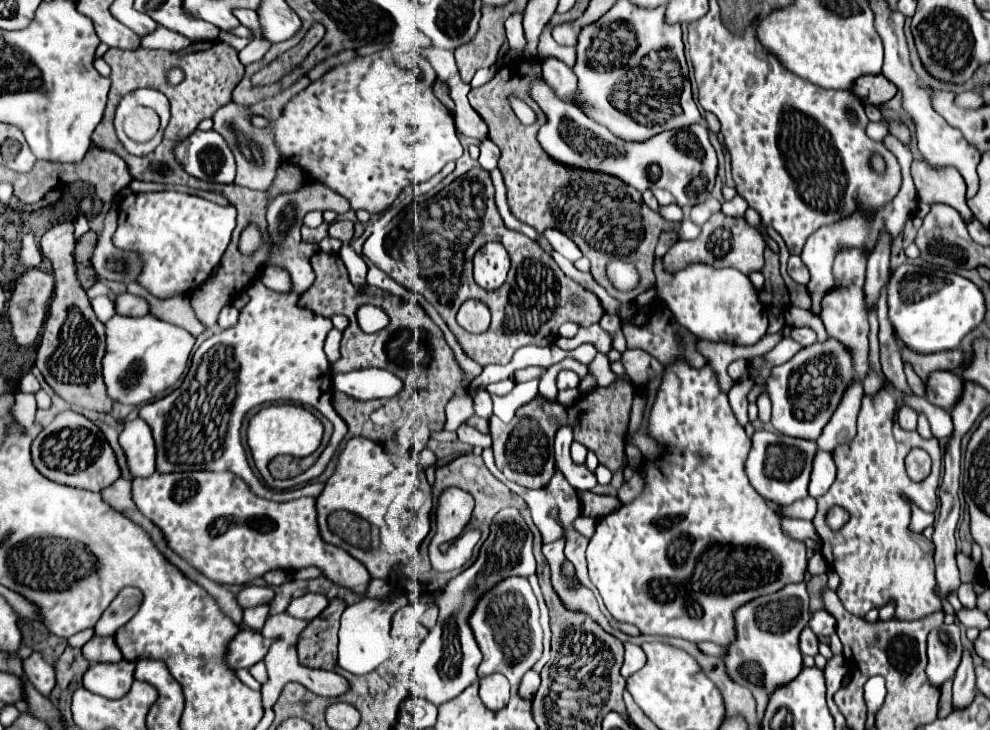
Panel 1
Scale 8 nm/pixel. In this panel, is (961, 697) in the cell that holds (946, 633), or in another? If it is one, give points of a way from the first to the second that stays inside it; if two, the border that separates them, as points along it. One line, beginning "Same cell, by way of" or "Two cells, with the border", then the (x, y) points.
Two cells, with the border (952, 681), (955, 678), (959, 665), (961, 664), (962, 652), (964, 650)

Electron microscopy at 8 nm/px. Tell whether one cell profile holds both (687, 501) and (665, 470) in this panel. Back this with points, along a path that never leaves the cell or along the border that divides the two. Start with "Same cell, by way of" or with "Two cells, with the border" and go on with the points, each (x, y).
Same cell, by way of (676, 487)

